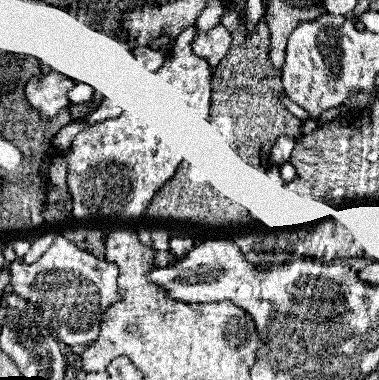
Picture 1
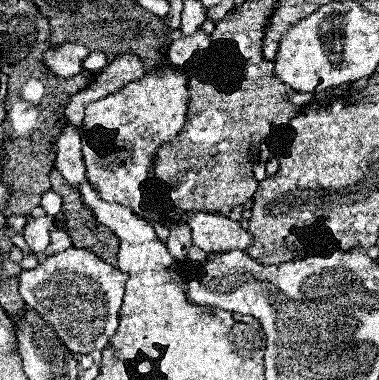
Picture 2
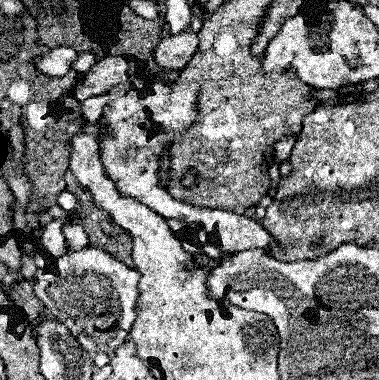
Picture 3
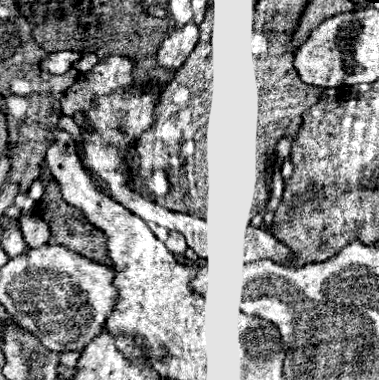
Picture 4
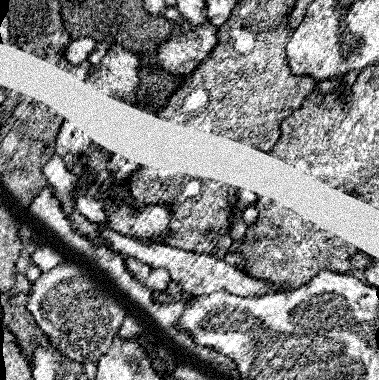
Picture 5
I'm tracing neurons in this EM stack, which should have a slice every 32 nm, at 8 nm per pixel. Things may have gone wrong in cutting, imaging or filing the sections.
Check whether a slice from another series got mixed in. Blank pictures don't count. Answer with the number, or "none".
none

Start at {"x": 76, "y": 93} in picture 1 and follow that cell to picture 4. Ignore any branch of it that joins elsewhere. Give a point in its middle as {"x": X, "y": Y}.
{"x": 87, "y": 62}

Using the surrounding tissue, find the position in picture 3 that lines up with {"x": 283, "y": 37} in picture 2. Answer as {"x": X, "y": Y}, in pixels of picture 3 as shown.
{"x": 269, "y": 39}

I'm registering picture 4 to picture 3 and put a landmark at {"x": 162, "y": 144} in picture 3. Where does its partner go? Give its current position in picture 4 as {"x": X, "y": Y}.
{"x": 130, "y": 149}

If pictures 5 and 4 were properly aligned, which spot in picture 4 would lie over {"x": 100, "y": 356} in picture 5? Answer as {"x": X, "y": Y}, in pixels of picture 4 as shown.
{"x": 83, "y": 344}

